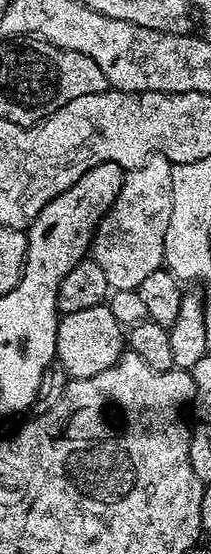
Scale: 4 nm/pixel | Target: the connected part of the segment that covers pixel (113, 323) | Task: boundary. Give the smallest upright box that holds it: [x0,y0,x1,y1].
[56,304,125,380]

